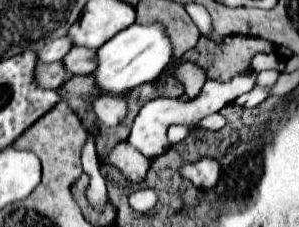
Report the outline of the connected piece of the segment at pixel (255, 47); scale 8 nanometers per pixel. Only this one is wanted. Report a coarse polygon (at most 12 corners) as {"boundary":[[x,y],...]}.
{"boundary":[[206,36],[184,60],[210,64],[210,78],[228,82],[252,70],[252,58],[274,44],[228,36],[216,48]]}

